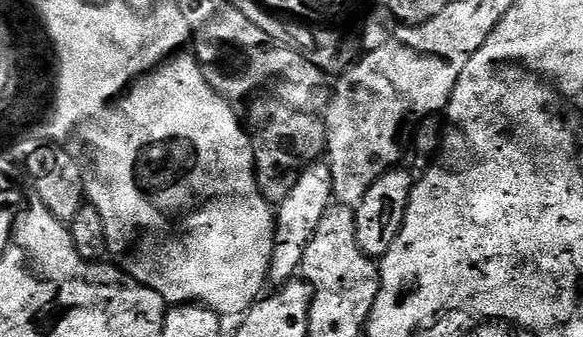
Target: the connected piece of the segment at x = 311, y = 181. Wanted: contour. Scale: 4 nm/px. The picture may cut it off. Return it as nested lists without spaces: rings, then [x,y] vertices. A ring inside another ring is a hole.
[[[317,159],[303,169],[301,175],[292,186],[292,191],[277,206],[274,215],[274,251],[270,260],[271,282],[287,282],[292,275],[299,272],[304,251],[308,243],[312,243],[312,235],[316,235],[316,227],[320,227],[320,219],[324,219],[324,211],[328,211],[335,200],[332,171],[325,160]]]

